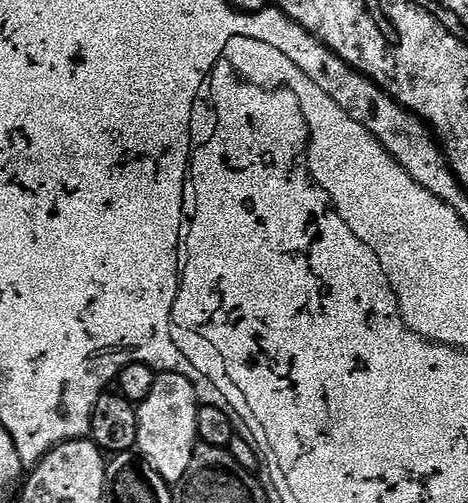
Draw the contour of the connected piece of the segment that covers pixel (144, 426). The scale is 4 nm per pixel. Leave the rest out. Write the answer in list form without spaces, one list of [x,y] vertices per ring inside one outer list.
[[[162,372],[155,378],[155,386],[143,403],[136,405],[139,418],[139,438],[136,451],[142,460],[171,486],[180,484],[183,474],[187,474],[187,465],[191,454],[199,443],[197,439],[197,409],[199,401],[197,391],[178,372]]]

